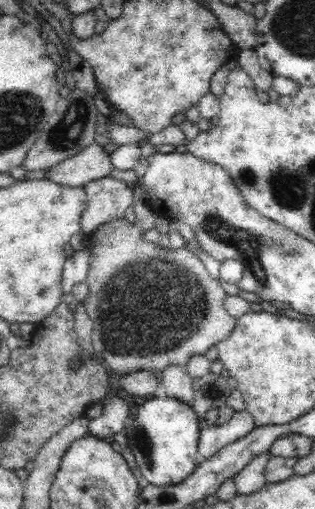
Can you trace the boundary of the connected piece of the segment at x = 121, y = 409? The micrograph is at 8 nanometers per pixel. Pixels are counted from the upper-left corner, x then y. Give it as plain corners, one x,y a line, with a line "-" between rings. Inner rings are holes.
106,396
100,406
104,412
100,418
90,420
90,436
96,436
100,440
112,440
116,434
126,432
126,426
130,424
126,402

